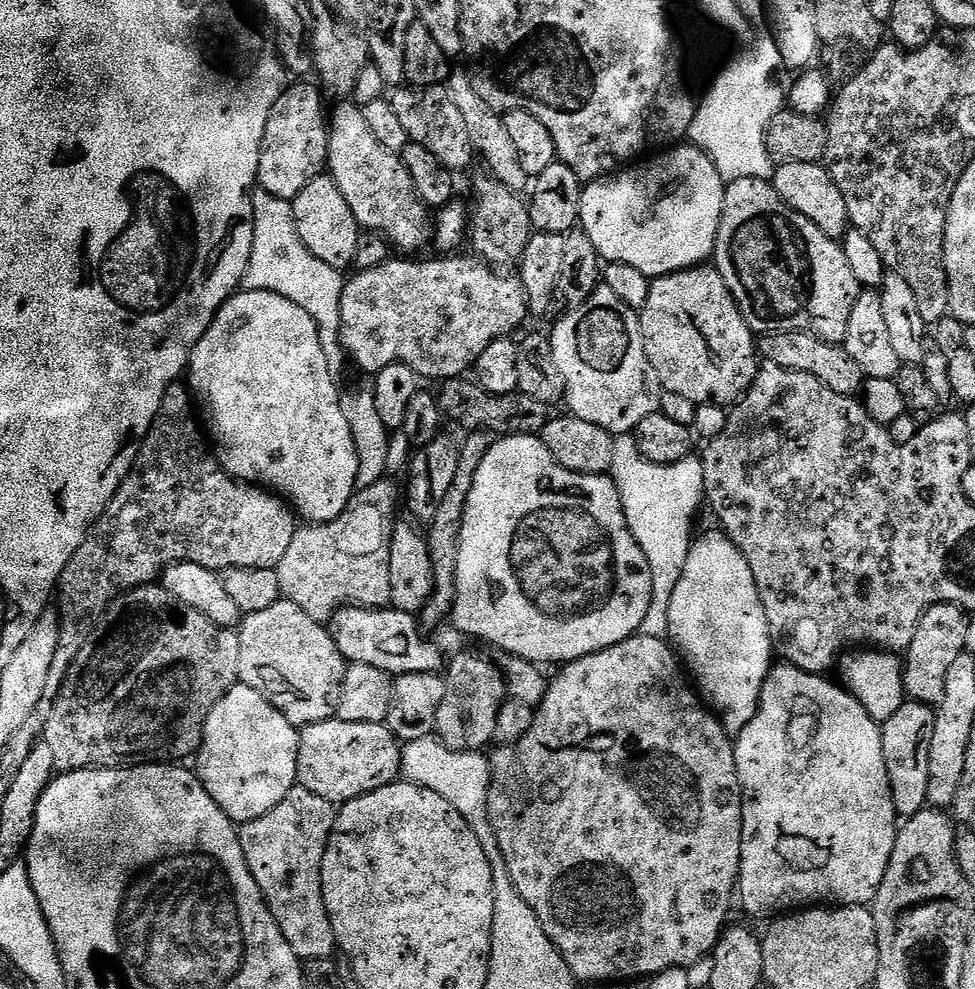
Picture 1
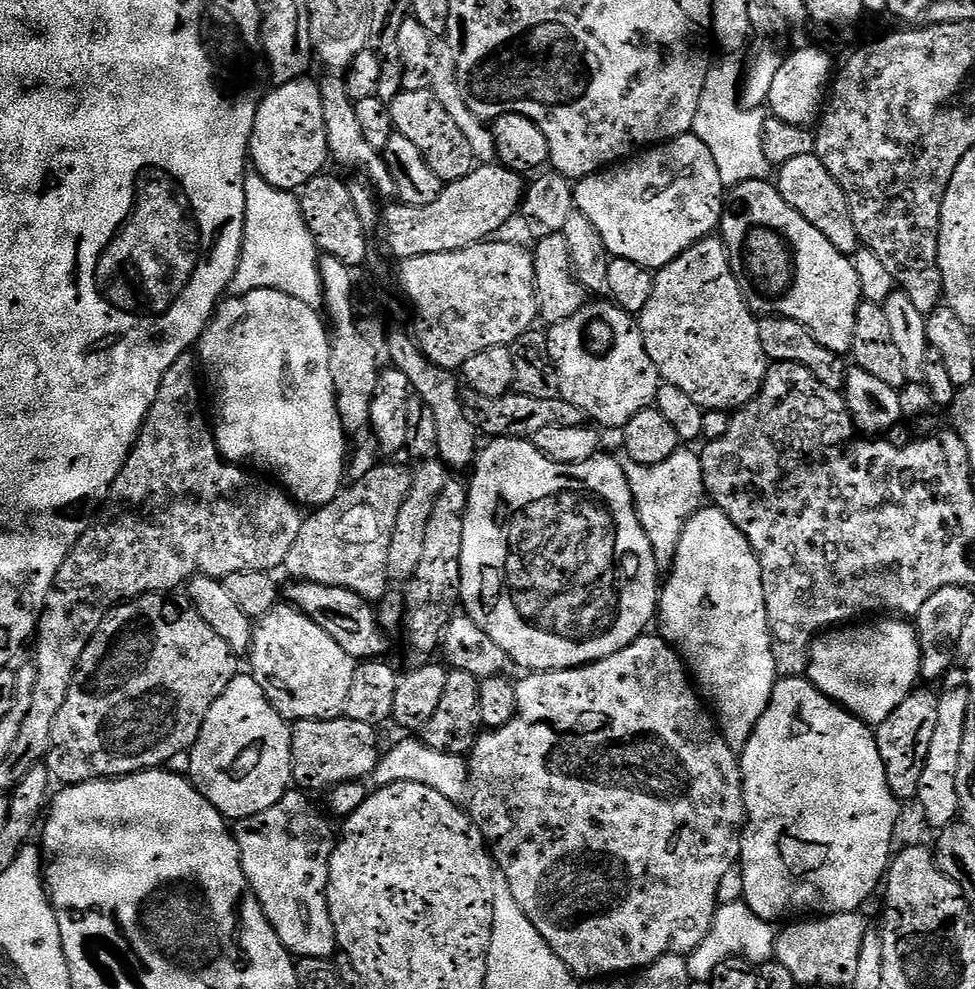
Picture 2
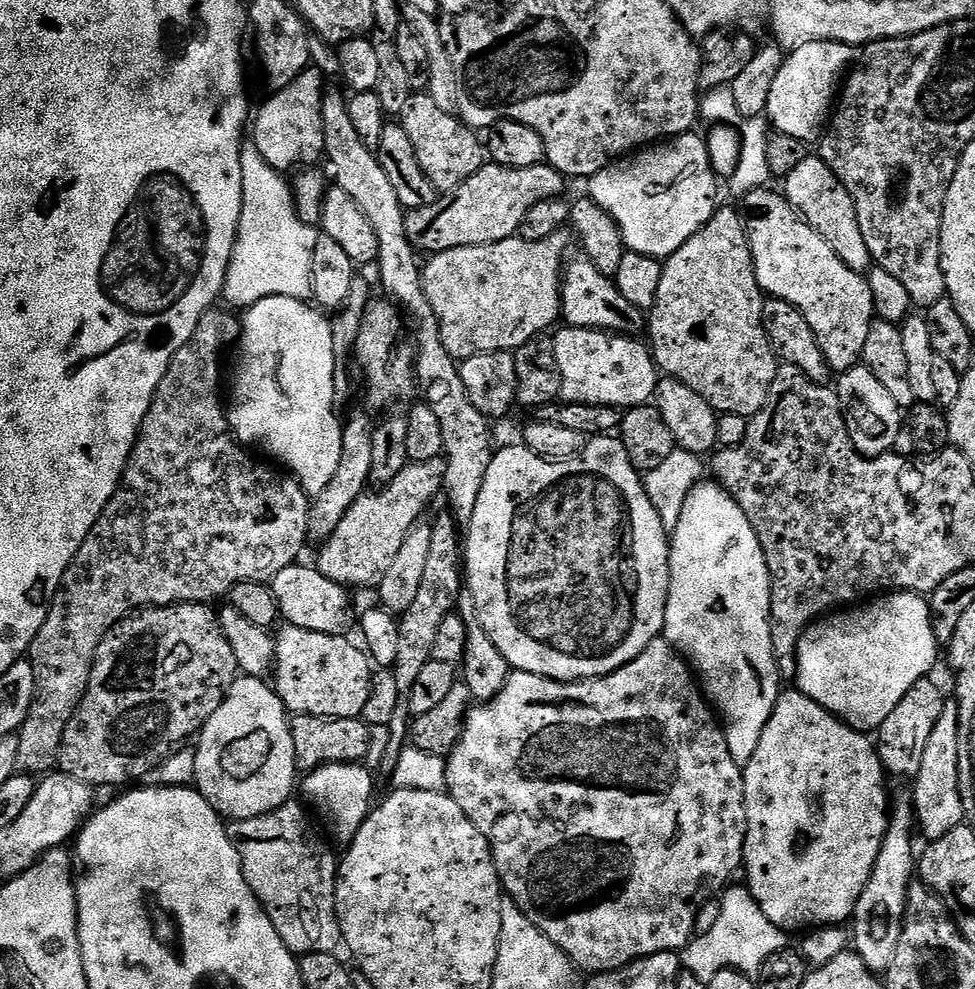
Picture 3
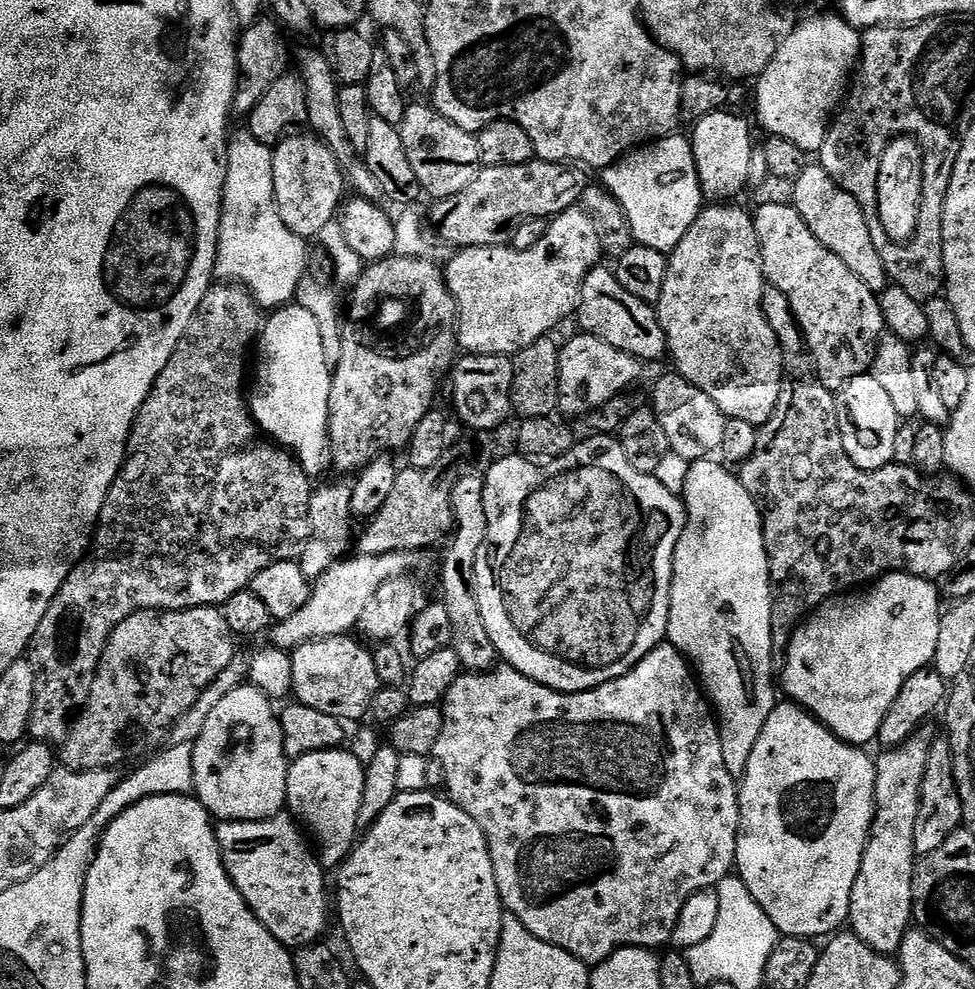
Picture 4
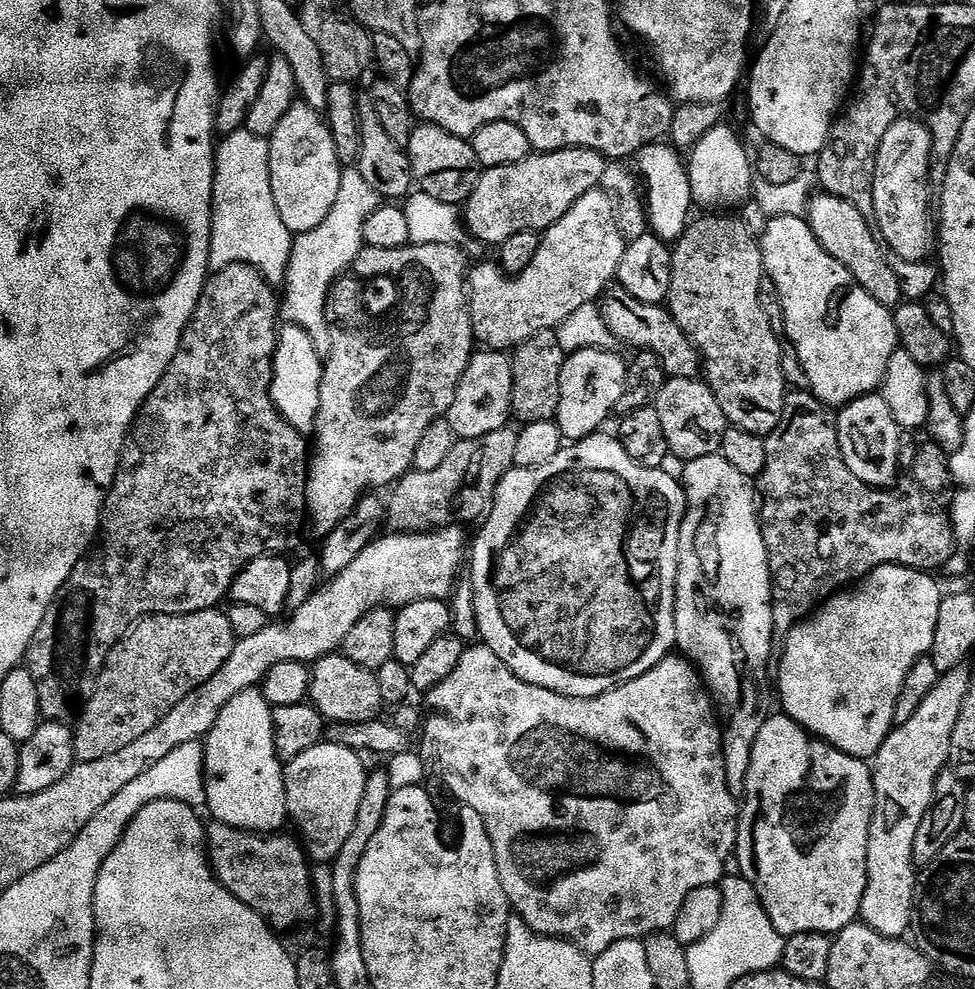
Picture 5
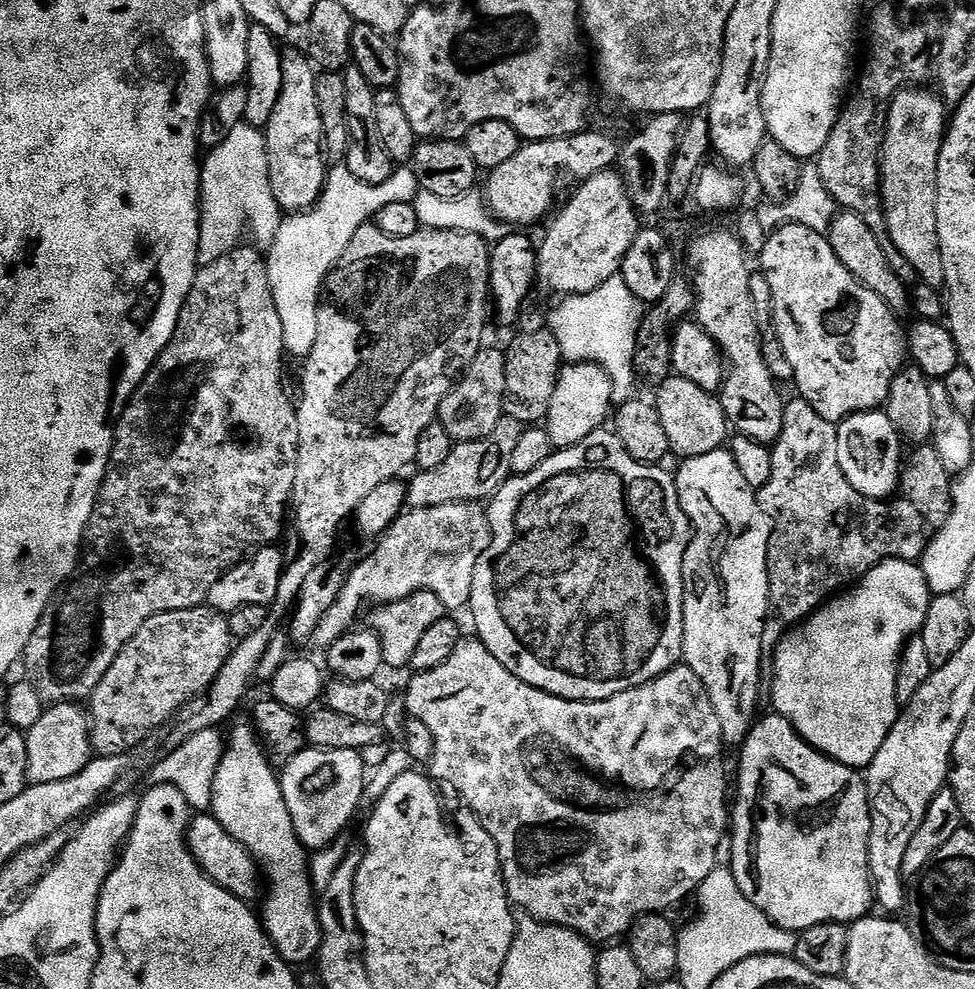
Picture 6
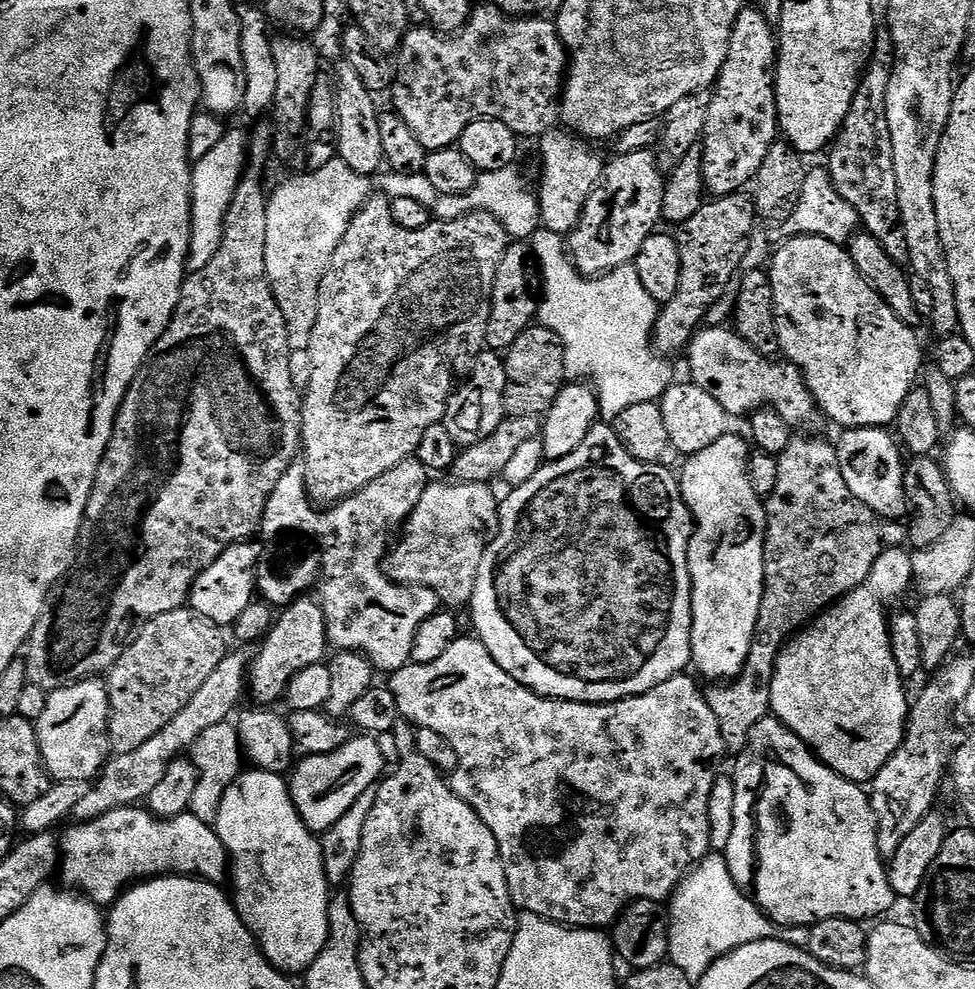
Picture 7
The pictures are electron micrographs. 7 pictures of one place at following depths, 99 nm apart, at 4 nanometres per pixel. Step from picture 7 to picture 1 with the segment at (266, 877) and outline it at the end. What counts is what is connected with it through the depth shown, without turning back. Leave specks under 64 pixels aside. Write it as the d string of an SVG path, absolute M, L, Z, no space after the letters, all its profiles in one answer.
M237 683L236 687L223 696L214 706L214 710L204 723L204 741L195 757L195 771L200 784L214 798L214 802L239 826L254 818L262 818L262 814L270 814L290 790L297 787L296 763L298 762L298 742L300 734L297 725L291 724L285 716L274 707L258 690L250 690L250 686Z

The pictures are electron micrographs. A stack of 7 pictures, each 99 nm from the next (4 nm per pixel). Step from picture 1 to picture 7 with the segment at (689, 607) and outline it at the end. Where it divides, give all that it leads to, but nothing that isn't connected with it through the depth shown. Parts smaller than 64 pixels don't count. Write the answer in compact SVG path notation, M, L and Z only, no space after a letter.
M735 434L718 438L718 442L714 442L714 446L706 446L706 450L687 457L683 461L684 473L681 471L678 476L680 493L695 524L692 539L688 541L688 569L692 579L692 664L702 675L709 676L712 682L731 682L746 666L752 644L756 641L756 623L760 617L760 607L764 597L764 536L768 532L768 514L765 501L755 493L754 486L751 484L749 476L750 444L745 437L744 440Z

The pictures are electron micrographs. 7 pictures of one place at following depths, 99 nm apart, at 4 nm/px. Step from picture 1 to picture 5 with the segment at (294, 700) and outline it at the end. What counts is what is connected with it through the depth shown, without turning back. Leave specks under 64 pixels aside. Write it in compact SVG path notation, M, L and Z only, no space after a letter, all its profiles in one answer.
M342 654L324 656L311 665L312 681L308 695L313 708L324 715L325 721L334 724L353 724L354 722L370 722L385 711L382 690L378 687L378 678L370 668L358 666L350 658Z

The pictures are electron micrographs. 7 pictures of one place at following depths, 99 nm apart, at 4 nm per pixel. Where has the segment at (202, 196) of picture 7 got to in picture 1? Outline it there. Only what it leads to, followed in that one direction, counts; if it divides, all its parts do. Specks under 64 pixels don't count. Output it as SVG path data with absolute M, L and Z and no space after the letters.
M256 190L252 192L252 209L254 246L250 250L250 262L240 288L246 292L273 292L294 302L294 306L302 306L318 330L318 342L332 376L341 377L344 366L348 364L347 352L340 341L345 273L339 268L326 266L326 262L314 258L314 254L306 250L294 226L292 201L274 198L274 194Z

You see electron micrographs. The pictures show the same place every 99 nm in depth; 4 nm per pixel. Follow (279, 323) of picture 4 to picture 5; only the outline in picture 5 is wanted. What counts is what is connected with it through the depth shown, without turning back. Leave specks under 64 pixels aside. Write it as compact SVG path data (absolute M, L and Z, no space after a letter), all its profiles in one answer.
M285 323L276 337L276 353L272 359L272 401L286 422L299 432L308 434L316 427L323 373L324 360L316 351L310 334L297 325Z

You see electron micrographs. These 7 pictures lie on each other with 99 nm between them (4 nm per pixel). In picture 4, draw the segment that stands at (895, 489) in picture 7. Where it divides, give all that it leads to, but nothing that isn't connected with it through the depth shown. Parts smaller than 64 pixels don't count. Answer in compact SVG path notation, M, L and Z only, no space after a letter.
M871 374L854 378L836 396L838 426L842 434L842 446L846 454L862 470L878 470L894 461L894 440L902 425L894 402L886 395L886 389Z

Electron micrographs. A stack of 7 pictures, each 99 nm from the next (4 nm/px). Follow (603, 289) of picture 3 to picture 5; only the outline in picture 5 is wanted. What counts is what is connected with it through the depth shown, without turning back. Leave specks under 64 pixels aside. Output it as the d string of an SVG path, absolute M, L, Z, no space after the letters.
M619 286L609 287L599 301L598 307L601 318L605 320L605 326L617 341L629 344L632 350L654 353L662 362L664 371L669 377L694 380L701 375L700 351L692 343L688 333L682 330L682 326L678 326L678 322L667 307L642 302Z

